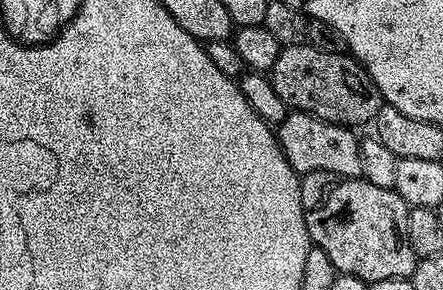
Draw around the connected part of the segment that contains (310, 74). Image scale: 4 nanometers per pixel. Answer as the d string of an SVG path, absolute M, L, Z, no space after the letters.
M308 42L284 45L279 58L275 58L271 79L286 109L310 112L332 124L358 126L376 121L383 103L375 82L352 55L319 50Z

